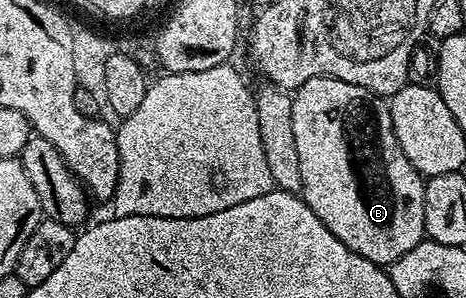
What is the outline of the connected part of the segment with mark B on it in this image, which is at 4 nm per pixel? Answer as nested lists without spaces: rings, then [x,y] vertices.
[[[332,77],[309,79],[293,93],[293,136],[297,142],[297,156],[301,162],[303,201],[313,211],[313,215],[317,215],[317,219],[321,219],[321,223],[325,223],[325,227],[329,227],[329,231],[333,231],[333,235],[337,235],[337,239],[341,239],[341,243],[349,247],[349,251],[369,259],[377,266],[389,267],[397,259],[401,259],[401,255],[413,251],[413,247],[417,247],[425,240],[425,195],[423,194],[425,178],[422,173],[415,170],[413,163],[409,163],[409,159],[405,159],[405,151],[401,151],[401,143],[397,143],[397,135],[393,131],[391,110],[384,98],[378,97],[373,91],[365,91],[365,87],[357,87],[341,79]]]

